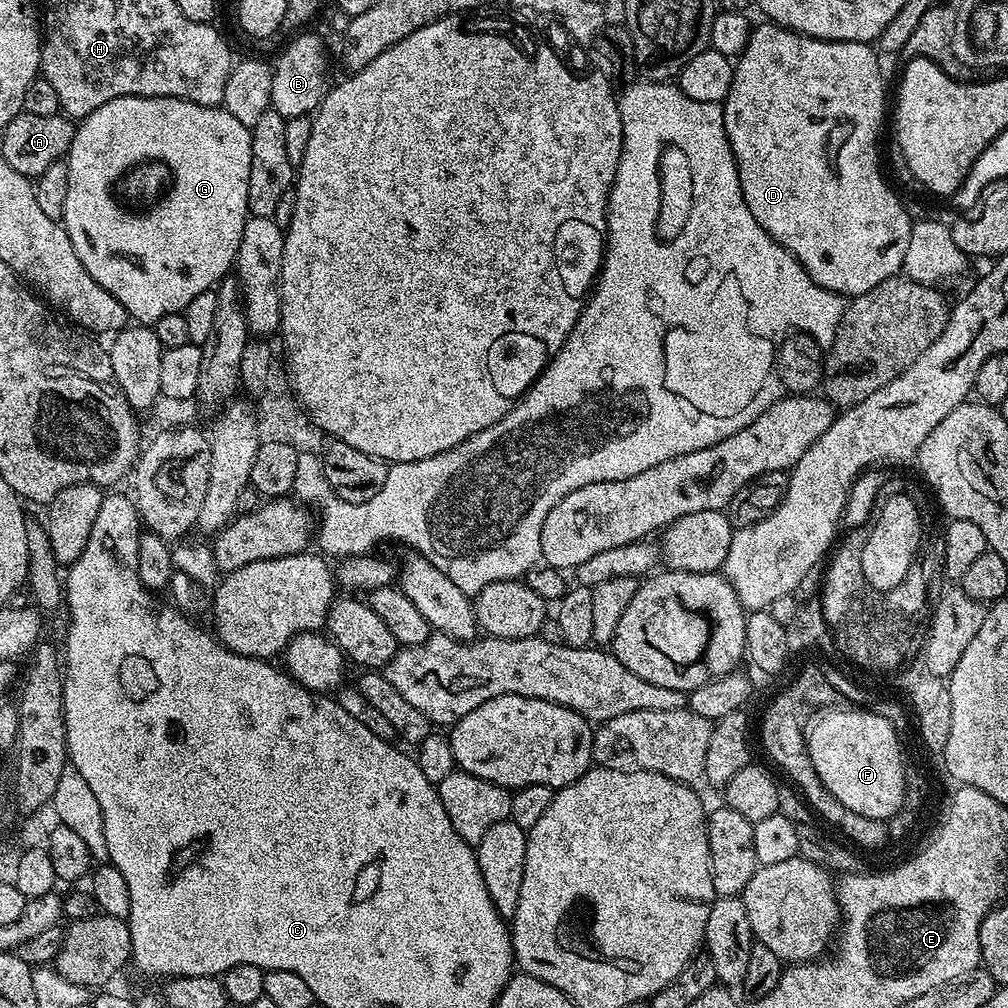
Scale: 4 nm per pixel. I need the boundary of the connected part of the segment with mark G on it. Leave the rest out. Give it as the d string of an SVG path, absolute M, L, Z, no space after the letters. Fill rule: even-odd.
M123 96L122 98L114 98L110 102L106 102L106 106L98 106L98 110L94 110L91 114L83 117L76 124L76 133L72 139L72 145L66 157L68 165L68 190L66 192L66 206L64 207L64 218L62 221L63 228L68 232L70 242L78 258L81 259L82 266L89 271L90 277L98 282L109 291L110 294L125 307L129 317L133 321L139 322L144 326L155 326L158 318L162 318L166 314L174 314L175 312L183 312L184 307L190 302L190 298L198 298L198 294L209 291L213 286L219 285L225 276L233 271L236 263L236 255L238 254L238 246L242 242L242 230L245 222L248 221L250 215L248 210L248 179L250 178L250 158L252 157L252 134L249 125L238 122L238 118L234 118L234 114L230 114L227 108L217 106L202 106L195 104L189 100L180 100L177 96Z

